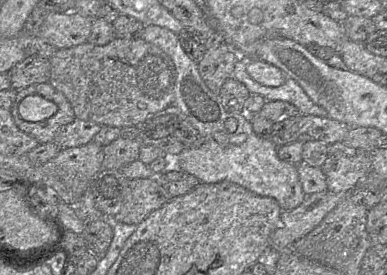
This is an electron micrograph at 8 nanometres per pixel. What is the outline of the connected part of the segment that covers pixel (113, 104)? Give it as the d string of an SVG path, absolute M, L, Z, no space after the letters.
M114 38L105 45L85 42L57 49L50 58L49 83L71 103L77 119L119 129L142 123L148 116L174 104L176 69L172 59L156 45L142 38Z

